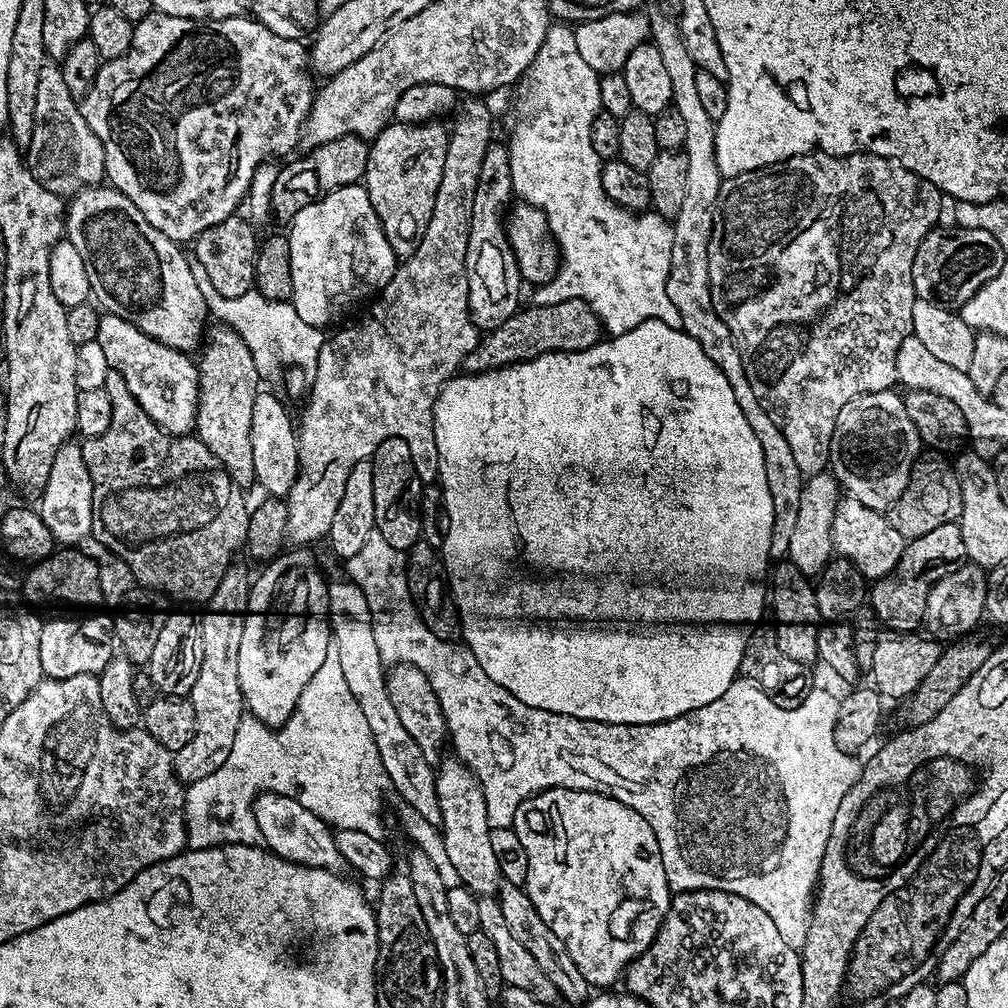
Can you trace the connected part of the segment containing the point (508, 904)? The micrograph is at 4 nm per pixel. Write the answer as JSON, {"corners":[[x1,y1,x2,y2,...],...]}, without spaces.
{"corners":[[501,883,498,899,502,906,502,914,506,917,506,927,513,932,514,938,518,938,519,944,526,946,526,950,534,954,538,966,542,966,546,978,554,982,561,997,565,1001,568,999,577,1002,589,999,590,985,586,982,586,978,582,978,582,970,578,970,578,966,574,966,574,958,566,954,566,946,562,946,562,938,558,938,558,934,554,934,554,930,550,930,550,926,542,922,542,917,538,914,538,910,534,910,534,902,530,902,527,892,513,884]]}

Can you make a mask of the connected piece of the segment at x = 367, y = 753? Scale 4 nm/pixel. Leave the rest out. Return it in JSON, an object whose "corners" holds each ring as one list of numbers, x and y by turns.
{"corners":[[330,658,322,666,318,666,318,674,314,674,314,678,310,678,310,682,306,682,306,690,302,690,302,698,298,698,298,706,292,711,286,723,273,730,267,724,262,723,257,716,244,715,238,722,238,734,234,734,234,746,230,749,230,758,226,758,226,762,222,762,222,766,218,766,218,770,214,770,214,774,187,785,184,793,187,847,199,850,201,848,215,848,218,844,256,844,260,840,260,831,258,830,258,822,252,813,252,802,254,797,261,792,292,796,298,802,302,802,302,806,306,806,306,810,318,814,318,818,325,820,333,829,362,830,374,838,384,840,386,834,384,833,384,820,380,817,380,799,384,796,384,788,386,792,387,784,388,776,380,761,378,746,375,745,374,738,370,734,370,725,366,723,366,718,362,718,362,706,358,706,354,694,350,694,350,686,346,686,346,678,342,678,342,670,336,666,335,659]]}

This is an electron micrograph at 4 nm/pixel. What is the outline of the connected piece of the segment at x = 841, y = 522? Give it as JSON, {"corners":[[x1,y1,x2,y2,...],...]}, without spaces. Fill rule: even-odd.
{"corners":[[851,498,841,499,837,504,832,523,832,547,862,573,865,581,875,582,889,576,902,558,905,543,904,536,890,526,883,511,862,506,862,502]]}

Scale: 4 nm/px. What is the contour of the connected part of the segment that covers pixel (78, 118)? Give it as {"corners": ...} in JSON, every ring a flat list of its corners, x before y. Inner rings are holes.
{"corners":[[49,62,42,66,42,74,38,77,38,106,34,110,34,134,30,146,26,150,26,164,32,169,34,178,46,186,54,194,71,198,84,188,99,185,105,179,104,151,102,142,90,126,86,126,86,118,81,114,78,102,66,90,66,82,62,82,62,70,59,63]]}

